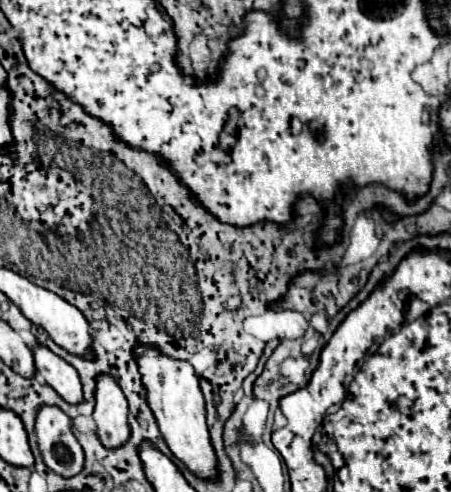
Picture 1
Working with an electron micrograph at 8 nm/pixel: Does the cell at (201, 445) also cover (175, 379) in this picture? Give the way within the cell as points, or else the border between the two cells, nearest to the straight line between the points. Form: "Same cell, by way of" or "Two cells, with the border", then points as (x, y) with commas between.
Same cell, by way of (176, 413)

